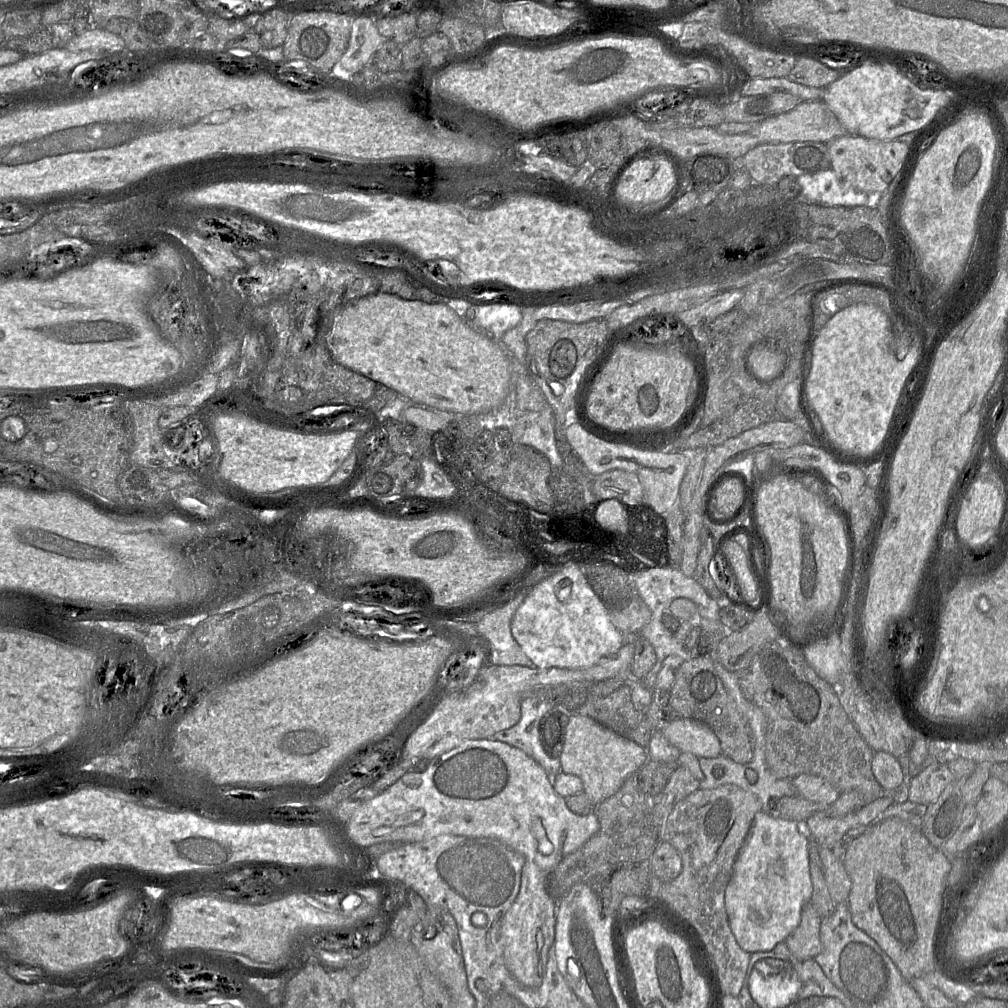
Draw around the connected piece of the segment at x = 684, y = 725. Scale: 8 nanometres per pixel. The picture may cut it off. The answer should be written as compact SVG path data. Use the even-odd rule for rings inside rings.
M677 719L667 723L661 730L667 740L681 752L689 752L697 758L716 758L722 755L719 738L702 722Z

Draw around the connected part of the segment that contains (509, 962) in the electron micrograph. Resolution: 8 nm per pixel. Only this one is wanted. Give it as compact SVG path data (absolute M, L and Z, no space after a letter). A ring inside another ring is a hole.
M526 859L519 893L501 926L505 964L514 978L525 987L537 988L543 981L549 952L555 940L556 910L557 901L547 891L547 873Z

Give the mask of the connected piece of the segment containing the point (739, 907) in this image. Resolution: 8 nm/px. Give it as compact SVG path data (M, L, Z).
M760 810L734 863L732 877L725 892L725 907L730 927L739 946L749 953L771 951L799 926L805 903L813 893L809 868L809 838L804 824L773 816Z

